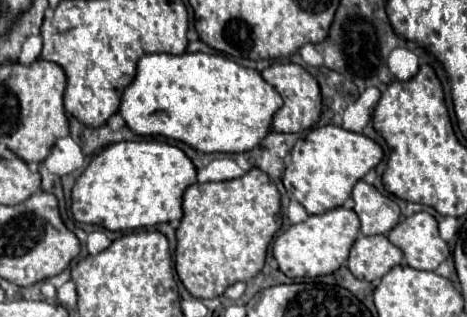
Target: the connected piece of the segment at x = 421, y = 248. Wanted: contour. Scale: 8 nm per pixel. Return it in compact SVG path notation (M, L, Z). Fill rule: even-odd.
M427 211L403 219L389 231L387 239L403 251L407 265L413 269L435 271L449 257L449 247L439 235L437 221Z

